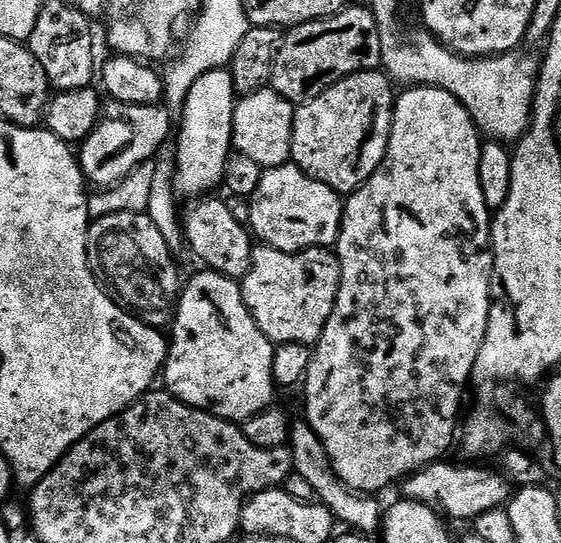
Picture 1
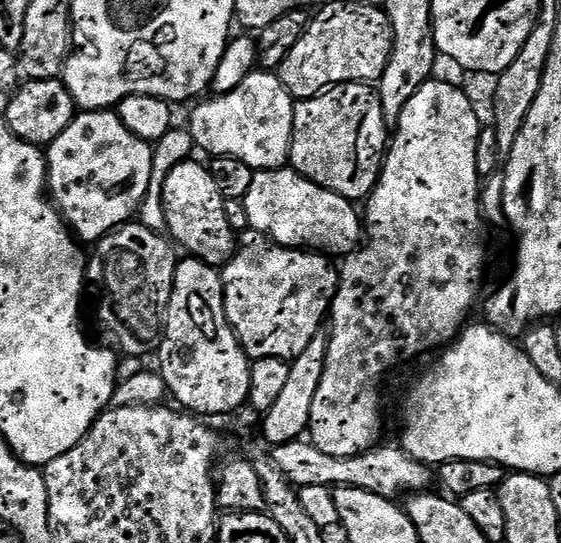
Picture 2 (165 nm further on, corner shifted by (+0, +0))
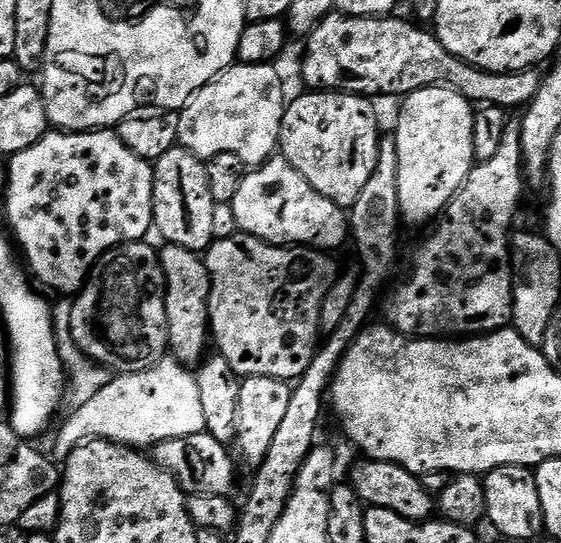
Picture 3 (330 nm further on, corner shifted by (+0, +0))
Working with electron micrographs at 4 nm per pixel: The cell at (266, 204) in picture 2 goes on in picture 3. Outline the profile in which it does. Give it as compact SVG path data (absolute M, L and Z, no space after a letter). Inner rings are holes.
M273 158L259 166L253 167L247 173L242 182L242 187L238 190L238 195L234 197L232 203L234 218L238 218L240 232L245 236L253 236L259 240L265 240L267 244L278 244L281 246L307 246L317 250L332 250L343 240L347 241L350 236L350 220L345 209L338 207L330 198L322 198L290 162L283 158Z

